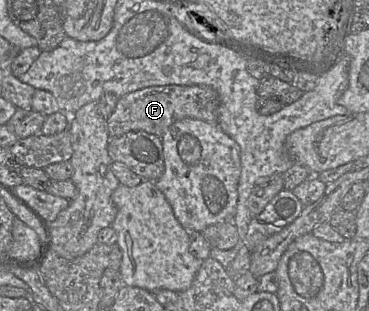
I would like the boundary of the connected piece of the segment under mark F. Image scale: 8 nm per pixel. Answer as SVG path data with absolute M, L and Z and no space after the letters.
M165 85L147 87L118 99L115 110L106 120L108 133L112 138L132 131L144 131L161 138L171 124L184 118L218 124L219 106L218 93L208 86Z

